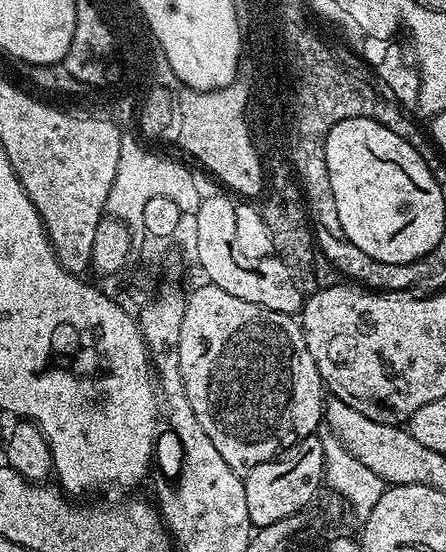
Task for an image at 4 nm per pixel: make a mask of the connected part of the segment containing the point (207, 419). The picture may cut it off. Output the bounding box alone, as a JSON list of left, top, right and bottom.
[178,282,326,477]

